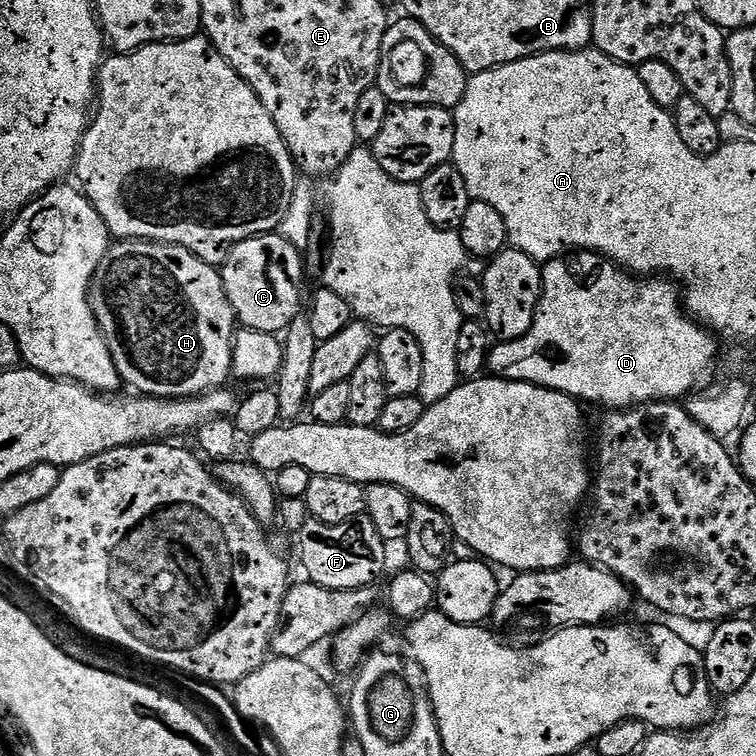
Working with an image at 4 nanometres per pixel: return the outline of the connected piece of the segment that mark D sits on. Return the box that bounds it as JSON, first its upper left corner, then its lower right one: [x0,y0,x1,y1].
[487,252,717,410]

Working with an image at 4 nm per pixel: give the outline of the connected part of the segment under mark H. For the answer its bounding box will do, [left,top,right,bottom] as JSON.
[88,240,238,398]

